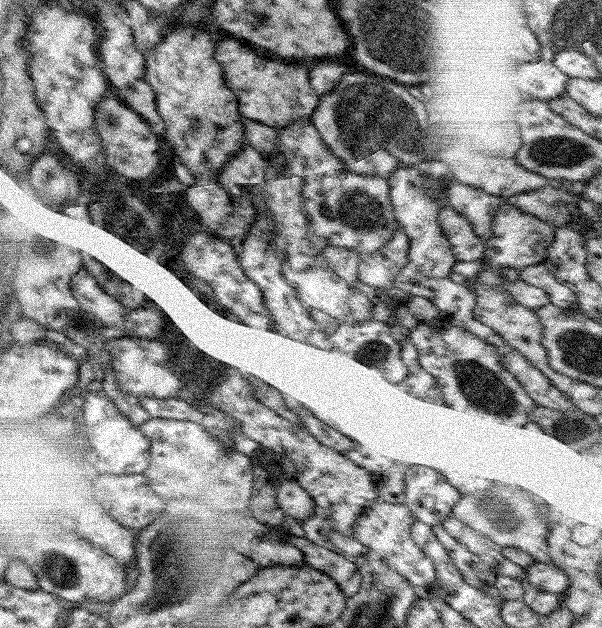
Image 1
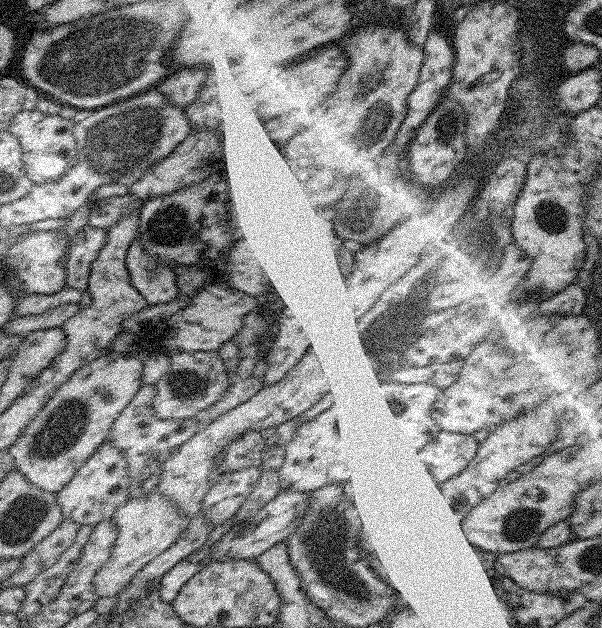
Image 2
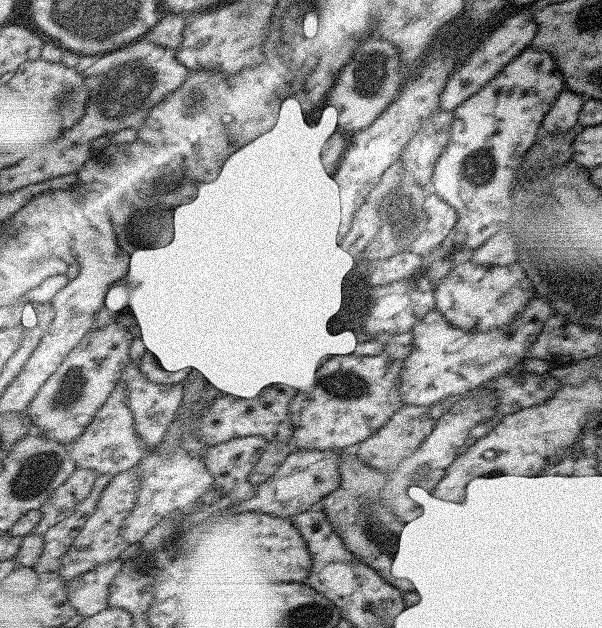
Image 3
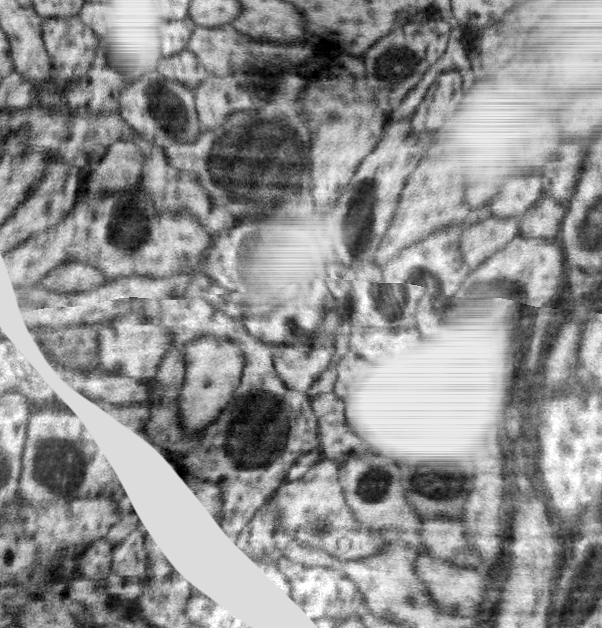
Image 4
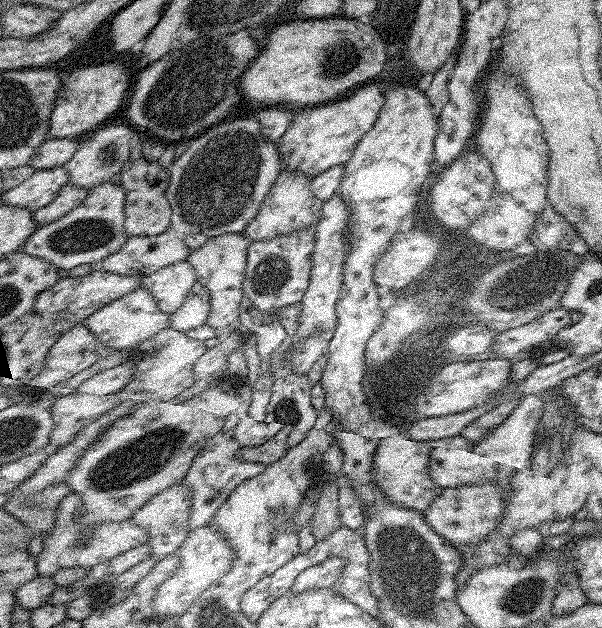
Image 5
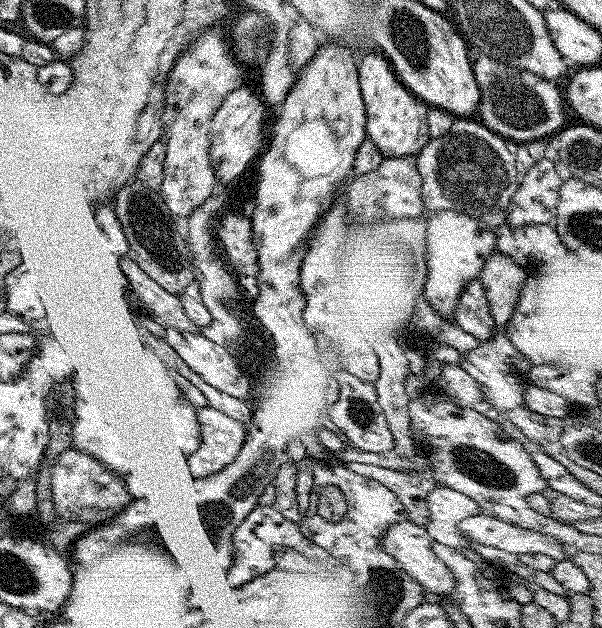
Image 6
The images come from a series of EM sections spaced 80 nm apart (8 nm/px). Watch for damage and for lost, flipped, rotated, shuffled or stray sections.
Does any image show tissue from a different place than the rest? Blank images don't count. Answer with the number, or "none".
4

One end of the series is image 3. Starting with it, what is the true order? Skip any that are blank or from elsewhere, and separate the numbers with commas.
3, 2, 1, 5, 6

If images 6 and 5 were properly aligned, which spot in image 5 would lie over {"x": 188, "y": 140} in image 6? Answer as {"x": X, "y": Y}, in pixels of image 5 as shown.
{"x": 511, "y": 199}

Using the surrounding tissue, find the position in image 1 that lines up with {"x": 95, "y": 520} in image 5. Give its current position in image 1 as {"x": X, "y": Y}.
{"x": 491, "y": 497}

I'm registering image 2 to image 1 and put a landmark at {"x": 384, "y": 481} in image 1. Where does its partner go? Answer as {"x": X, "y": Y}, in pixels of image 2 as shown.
{"x": 141, "y": 475}

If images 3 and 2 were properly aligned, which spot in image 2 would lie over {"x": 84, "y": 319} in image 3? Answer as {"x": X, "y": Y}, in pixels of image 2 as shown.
{"x": 88, "y": 350}

